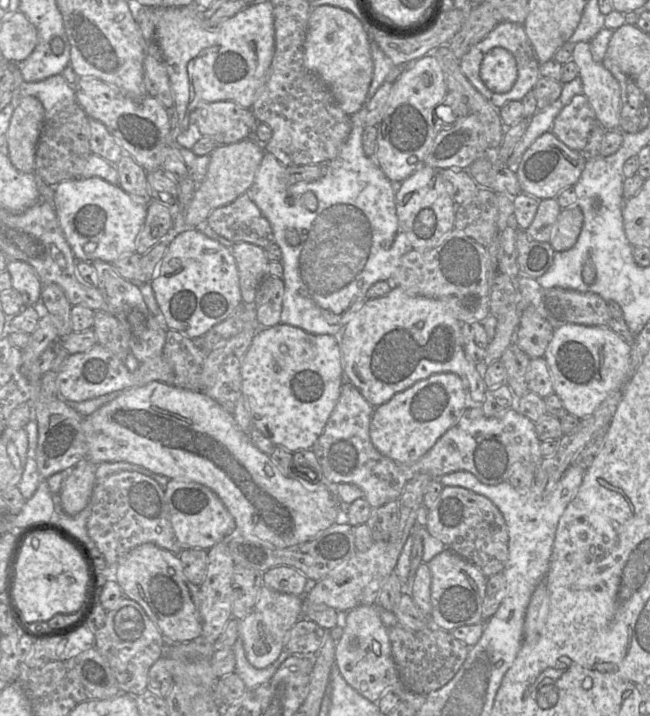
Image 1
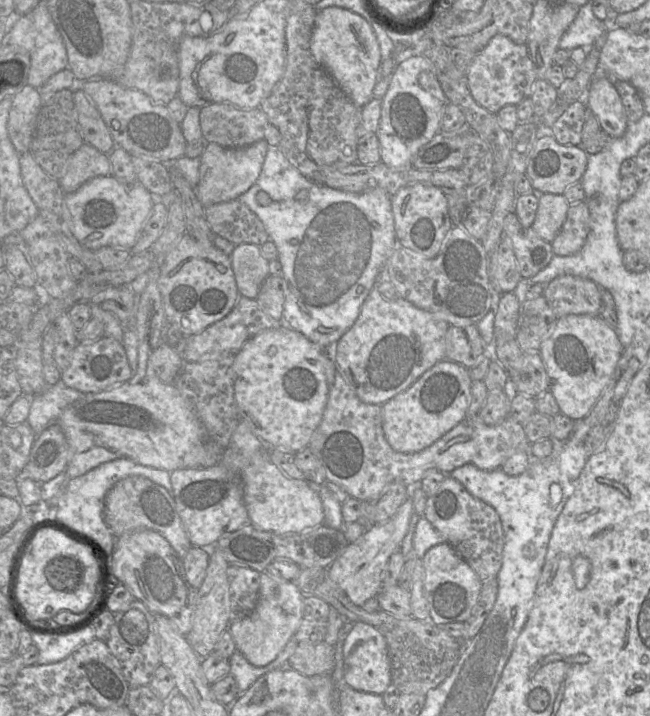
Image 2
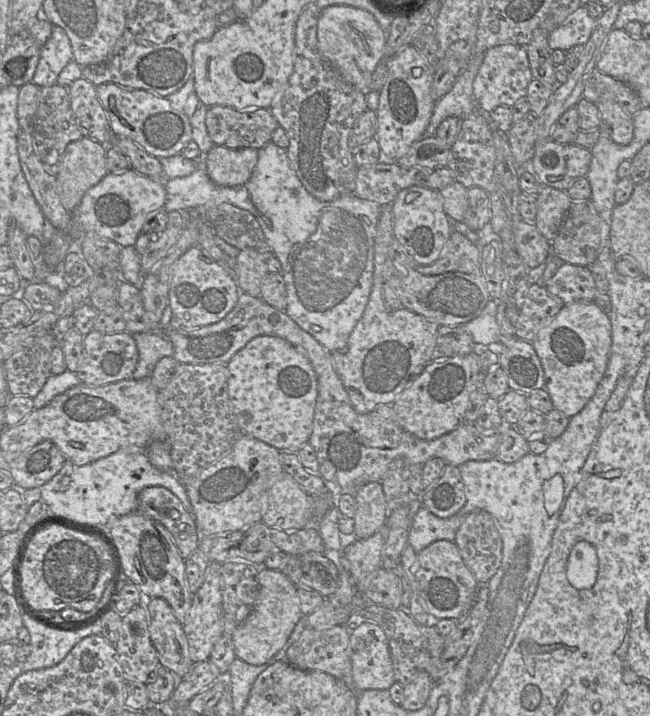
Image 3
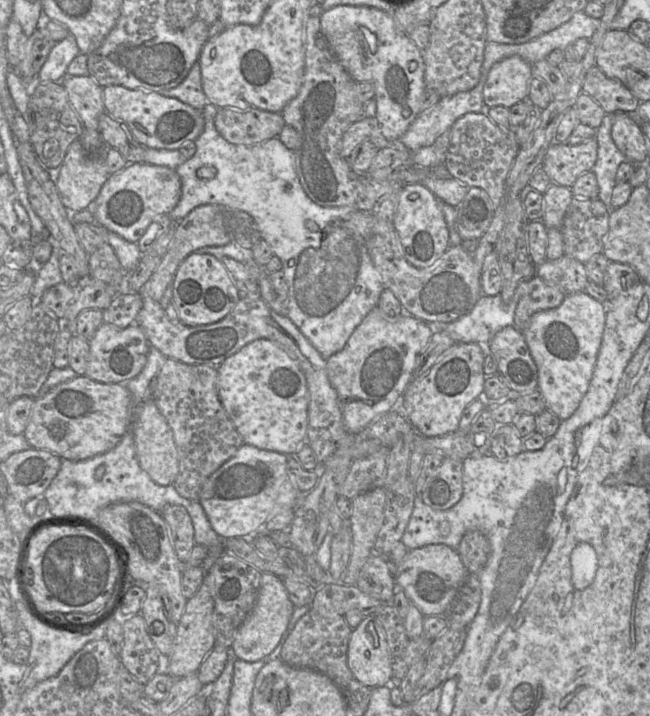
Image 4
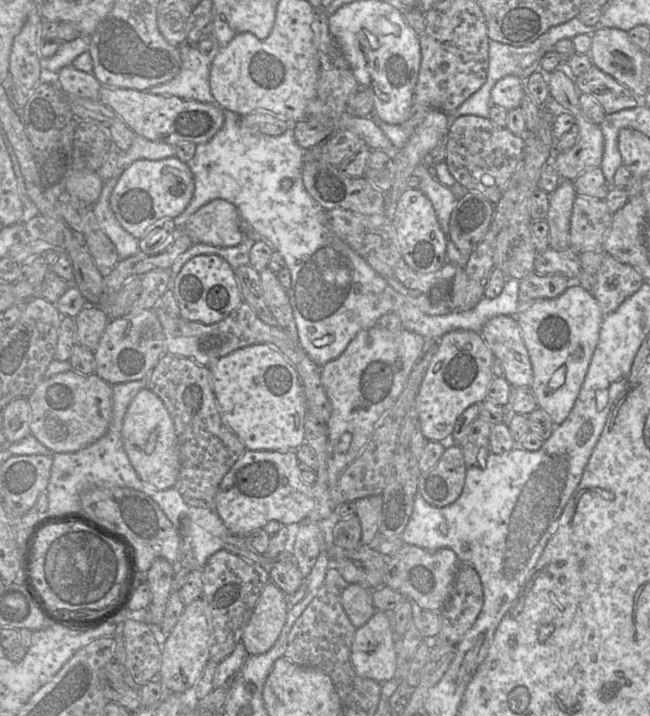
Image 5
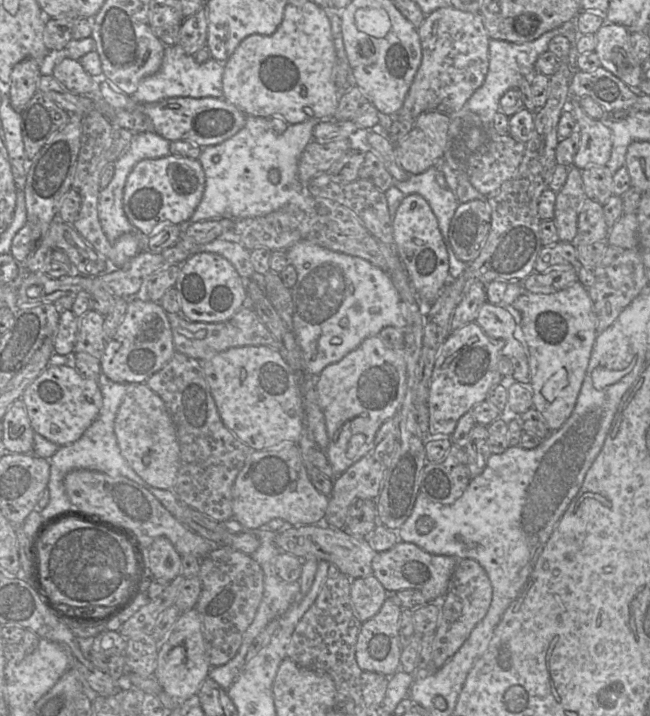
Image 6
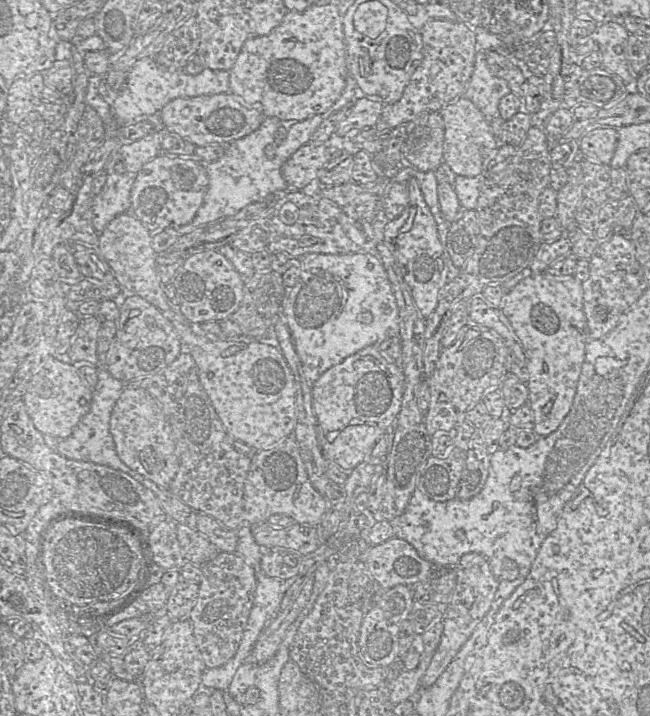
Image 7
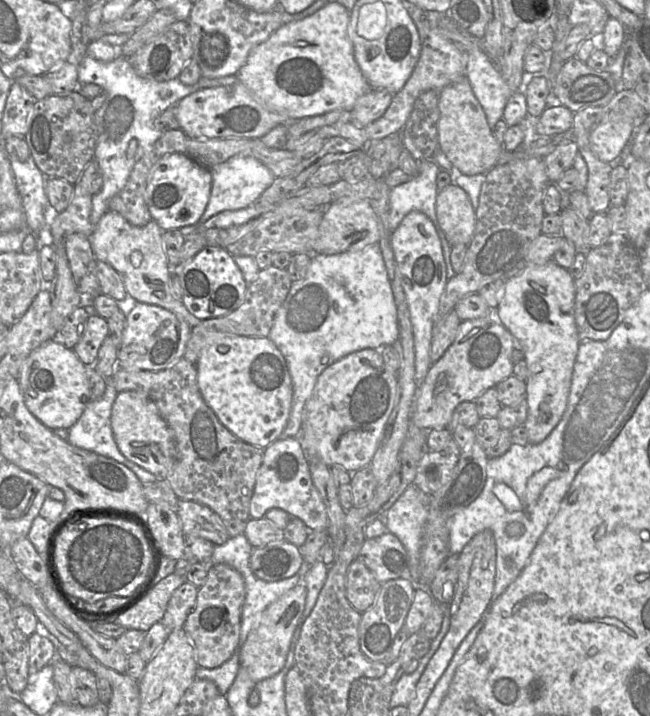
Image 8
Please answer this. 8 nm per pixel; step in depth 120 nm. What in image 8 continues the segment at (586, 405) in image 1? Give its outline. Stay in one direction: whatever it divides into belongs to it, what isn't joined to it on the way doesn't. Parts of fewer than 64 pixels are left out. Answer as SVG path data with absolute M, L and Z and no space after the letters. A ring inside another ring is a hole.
M553 260L543 265L527 265L523 272L505 282L495 308L498 322L511 333L524 353L528 369L525 381L528 411L523 426L530 444L538 444L548 437L567 406L580 344L574 318L574 281L569 271Z

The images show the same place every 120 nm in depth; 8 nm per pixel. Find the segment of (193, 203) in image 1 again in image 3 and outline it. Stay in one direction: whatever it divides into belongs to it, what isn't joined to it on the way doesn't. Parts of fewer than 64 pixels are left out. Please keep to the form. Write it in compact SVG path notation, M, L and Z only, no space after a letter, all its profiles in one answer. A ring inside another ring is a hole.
M214 145L205 155L205 171L211 181L222 187L236 187L246 183L257 164L258 150L230 149Z

